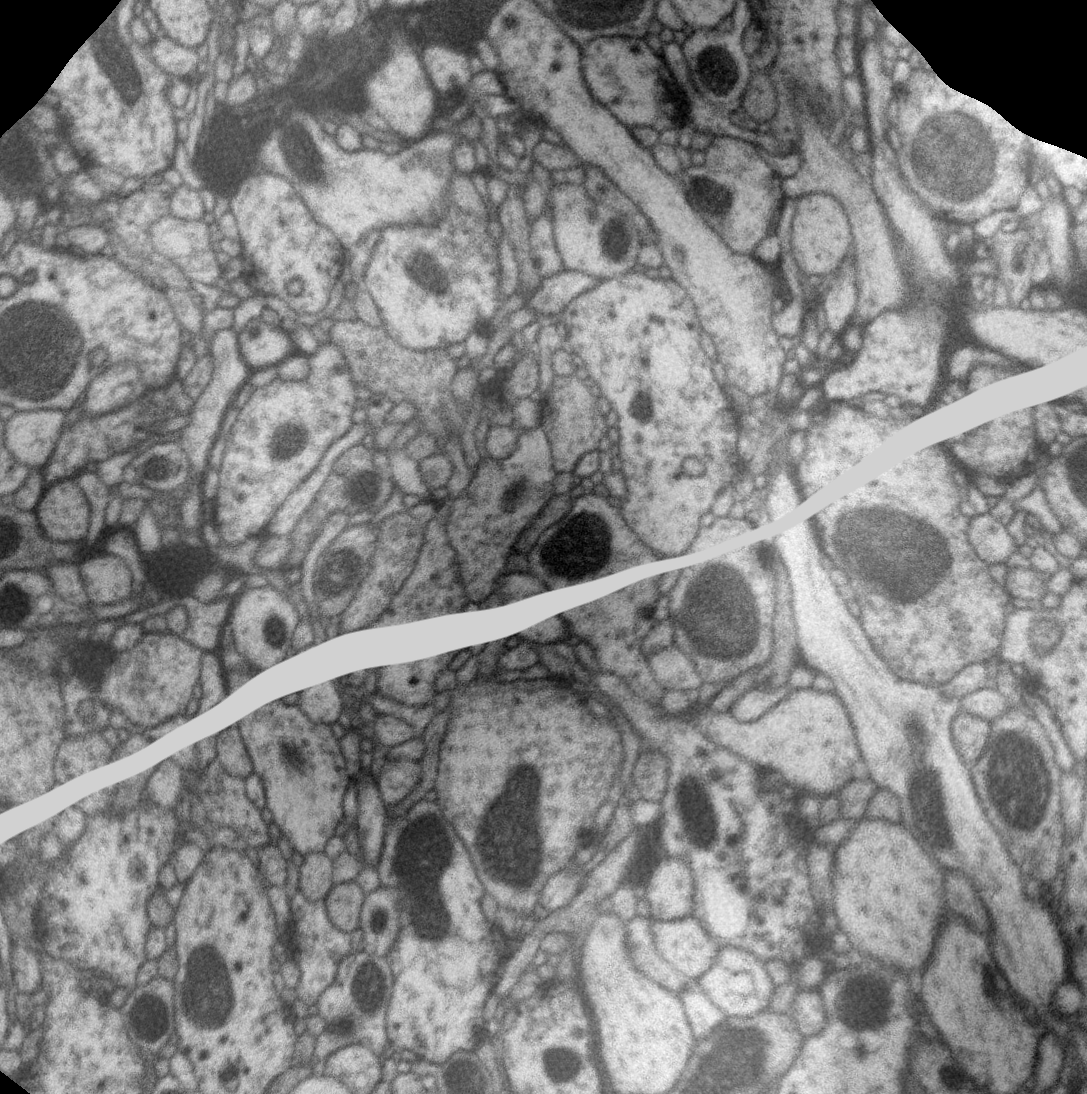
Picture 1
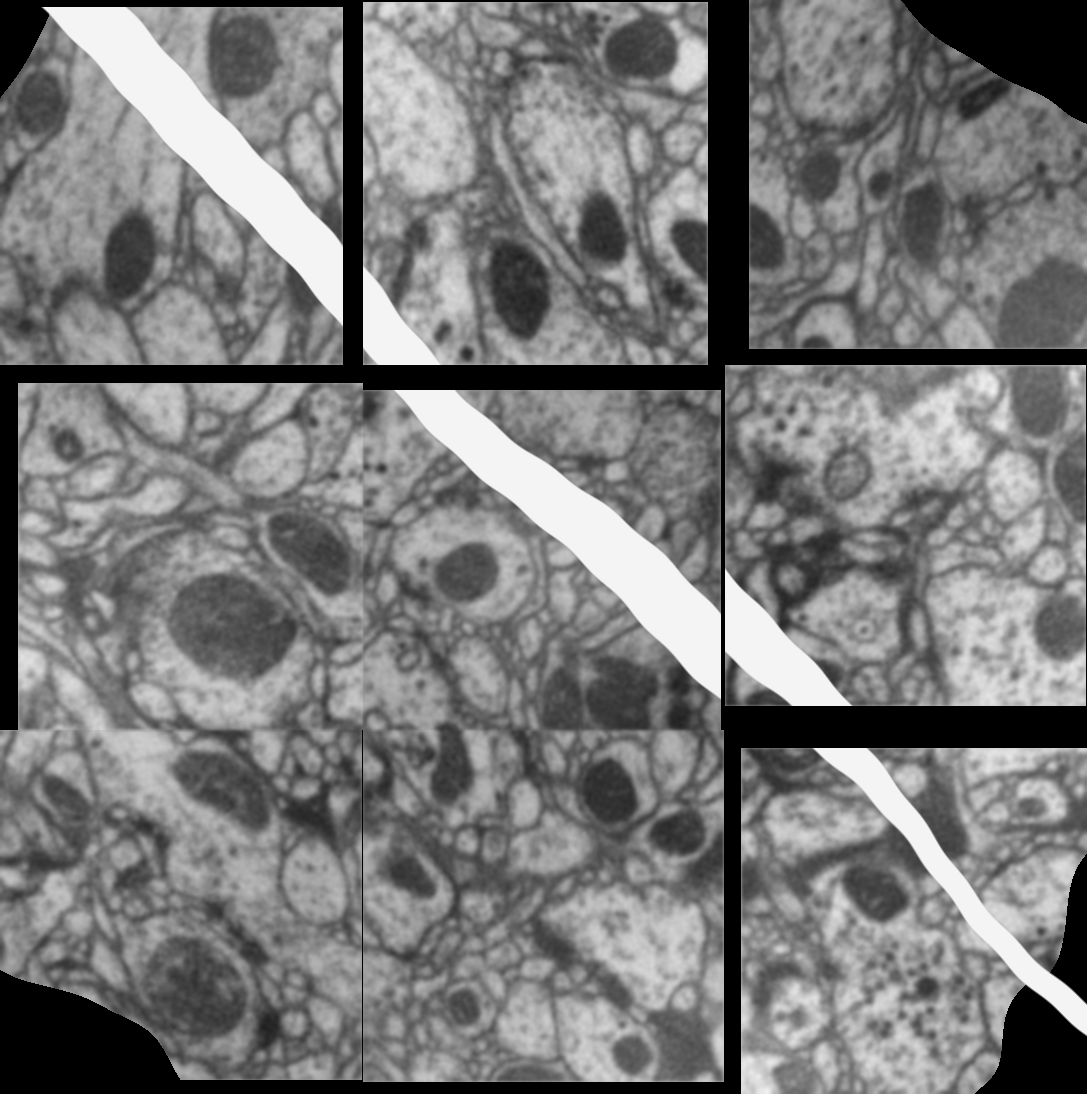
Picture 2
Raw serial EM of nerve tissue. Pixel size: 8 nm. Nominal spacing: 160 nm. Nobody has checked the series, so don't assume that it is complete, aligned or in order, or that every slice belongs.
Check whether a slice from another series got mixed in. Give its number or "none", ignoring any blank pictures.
none

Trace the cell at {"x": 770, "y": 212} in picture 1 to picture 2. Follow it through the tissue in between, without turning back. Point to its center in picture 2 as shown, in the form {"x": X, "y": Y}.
{"x": 402, "y": 884}

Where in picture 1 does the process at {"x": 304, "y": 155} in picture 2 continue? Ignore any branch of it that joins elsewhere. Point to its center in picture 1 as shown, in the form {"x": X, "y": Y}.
{"x": 737, "y": 985}

